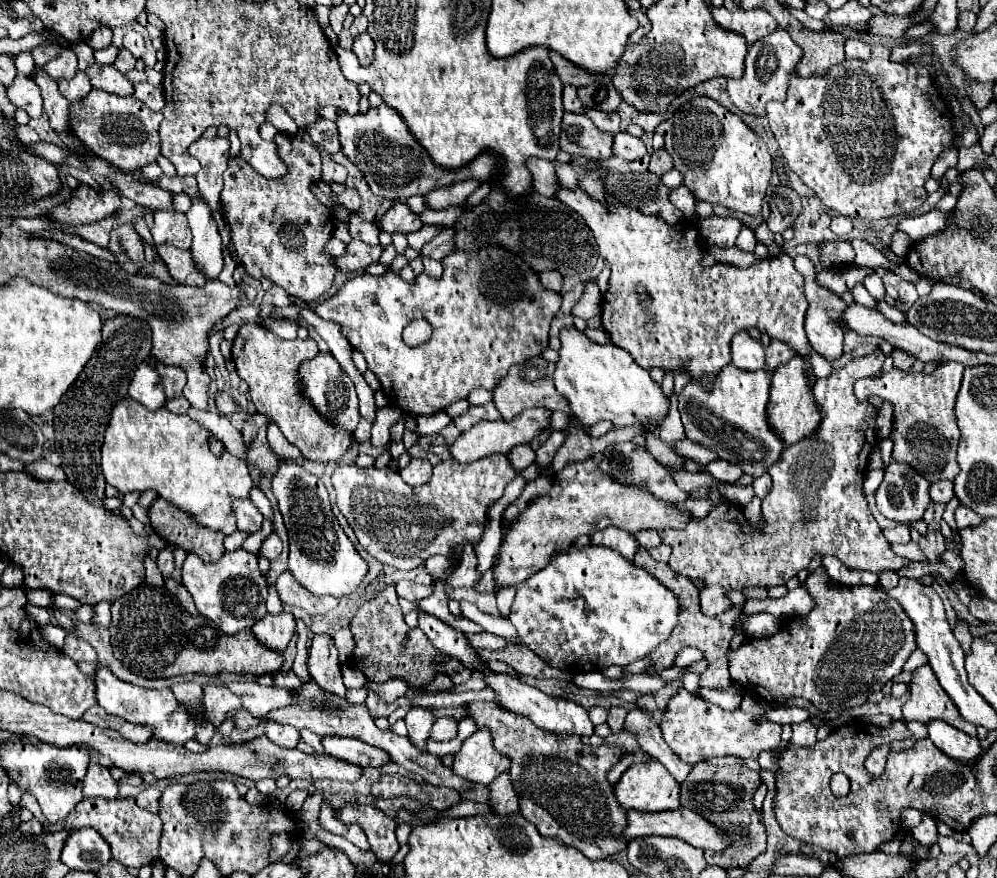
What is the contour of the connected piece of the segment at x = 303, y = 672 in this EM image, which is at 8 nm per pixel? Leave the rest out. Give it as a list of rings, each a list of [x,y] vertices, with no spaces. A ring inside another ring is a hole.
[[[296,619],[296,630],[299,637],[297,641],[297,654],[292,666],[292,671],[300,678],[302,682],[306,682],[310,679],[307,666],[306,666],[306,641],[307,633],[305,624],[300,619]]]

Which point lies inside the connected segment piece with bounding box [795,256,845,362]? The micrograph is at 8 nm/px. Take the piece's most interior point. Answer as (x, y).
(825, 334)

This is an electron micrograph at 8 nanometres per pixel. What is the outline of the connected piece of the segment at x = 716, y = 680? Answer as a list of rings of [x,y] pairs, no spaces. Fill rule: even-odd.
[[[639,548],[637,556],[635,556],[635,564],[639,568],[643,568],[645,572],[649,572],[655,580],[659,580],[663,586],[667,586],[677,598],[679,598],[679,618],[677,618],[677,626],[673,628],[671,636],[661,642],[647,658],[651,660],[651,668],[649,672],[661,672],[665,668],[671,668],[679,650],[685,648],[685,646],[693,646],[697,650],[701,650],[705,654],[705,660],[707,660],[707,670],[699,676],[699,688],[715,688],[715,690],[723,690],[731,684],[731,678],[729,678],[729,670],[727,670],[727,662],[725,662],[725,650],[729,648],[731,644],[731,638],[733,638],[733,628],[719,622],[717,618],[711,618],[711,616],[705,616],[699,608],[699,590],[697,586],[685,578],[685,576],[679,576],[677,572],[673,572],[667,564],[661,564],[661,562],[655,562],[649,552],[645,548]]]

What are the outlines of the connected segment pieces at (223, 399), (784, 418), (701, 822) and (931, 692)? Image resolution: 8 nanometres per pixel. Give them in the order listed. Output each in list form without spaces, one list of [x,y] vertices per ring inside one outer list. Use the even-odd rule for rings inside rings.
[[[217,392],[217,396],[215,396],[215,404],[217,404],[217,410],[219,410],[221,414],[231,414],[231,412],[235,410],[233,400],[231,400],[225,392]]]
[[[793,356],[791,362],[781,366],[781,370],[775,370],[771,376],[771,396],[769,396],[769,404],[767,404],[767,422],[769,422],[769,428],[783,440],[785,446],[797,444],[801,438],[813,434],[821,422],[821,414],[817,412],[817,404],[813,402],[813,394],[807,384],[805,366],[799,356]]]
[[[687,808],[669,810],[669,812],[661,812],[661,814],[641,814],[637,810],[629,810],[627,820],[629,820],[629,824],[627,824],[625,834],[623,834],[625,840],[633,840],[633,838],[639,838],[639,836],[653,836],[653,834],[655,836],[673,836],[673,838],[685,840],[687,844],[691,844],[695,848],[701,848],[701,850],[709,848],[709,850],[715,850],[715,852],[723,852],[731,844],[729,834],[725,834],[721,828],[717,828],[715,824],[705,820],[701,814],[691,812]]]
[[[929,664],[915,670],[909,690],[909,700],[903,706],[903,718],[907,722],[931,722],[931,720],[943,720],[951,724],[953,728],[977,736],[977,728],[961,718],[957,710],[953,710],[953,702],[945,698],[945,690],[937,686],[937,678],[933,678],[933,672],[929,670]]]

